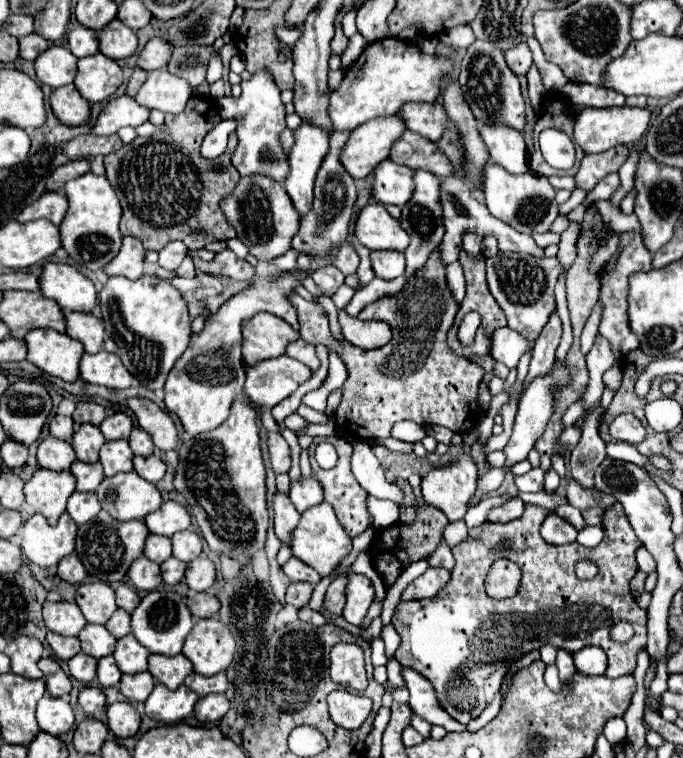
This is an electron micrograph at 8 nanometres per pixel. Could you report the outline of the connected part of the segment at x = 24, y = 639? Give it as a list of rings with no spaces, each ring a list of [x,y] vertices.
[[[18,636],[8,642],[4,654],[12,660],[12,670],[20,676],[28,676],[32,680],[42,680],[43,674],[36,666],[42,658],[42,644],[30,636]]]

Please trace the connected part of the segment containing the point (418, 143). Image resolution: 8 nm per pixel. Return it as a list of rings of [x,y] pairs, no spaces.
[[[406,130],[400,140],[392,144],[390,156],[396,164],[408,166],[408,168],[420,168],[434,172],[436,176],[444,178],[450,176],[450,164],[446,164],[446,156],[438,152],[436,144],[430,140],[422,140],[422,136]]]

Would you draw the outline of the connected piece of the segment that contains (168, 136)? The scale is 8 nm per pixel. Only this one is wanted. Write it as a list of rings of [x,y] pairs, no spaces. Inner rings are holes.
[[[190,96],[182,114],[166,116],[166,130],[158,130],[148,138],[134,138],[118,152],[106,156],[106,174],[122,204],[122,236],[136,236],[146,250],[162,250],[164,244],[172,240],[182,240],[188,250],[198,250],[208,242],[236,236],[236,230],[232,230],[222,216],[218,200],[232,192],[240,178],[230,162],[238,138],[236,134],[230,134],[226,152],[216,160],[202,158],[200,154],[204,136],[218,122],[220,116],[212,98]],[[216,164],[224,164],[226,172],[214,174]]]

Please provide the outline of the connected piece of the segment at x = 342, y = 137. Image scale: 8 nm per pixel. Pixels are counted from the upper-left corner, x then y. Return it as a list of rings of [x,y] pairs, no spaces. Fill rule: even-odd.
[[[332,132],[330,134],[330,152],[328,152],[322,168],[318,170],[318,176],[316,176],[312,210],[302,218],[300,230],[292,238],[292,248],[298,254],[302,254],[302,252],[308,254],[312,260],[328,258],[332,262],[332,266],[336,266],[342,274],[356,274],[358,264],[360,264],[360,256],[358,256],[356,248],[352,246],[350,232],[348,232],[354,204],[356,204],[356,182],[354,182],[354,178],[350,178],[350,174],[342,168],[342,164],[338,160],[338,152],[342,150],[342,144],[346,144],[348,136],[350,136],[348,132],[344,132],[344,134]],[[336,246],[338,246],[338,252],[332,254]]]

